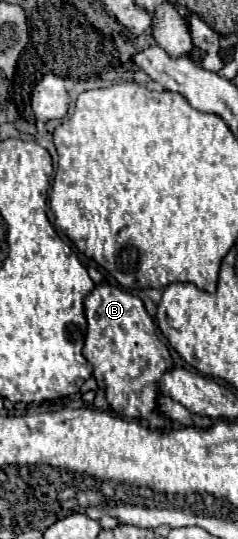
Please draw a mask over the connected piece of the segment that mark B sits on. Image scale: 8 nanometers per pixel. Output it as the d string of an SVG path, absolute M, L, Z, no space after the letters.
M99 284L85 298L85 316L89 328L83 356L93 364L93 378L105 392L111 410L121 418L139 420L141 416L143 422L149 420L159 406L159 380L173 368L173 360L167 346L157 338L155 324L141 298L127 290Z

